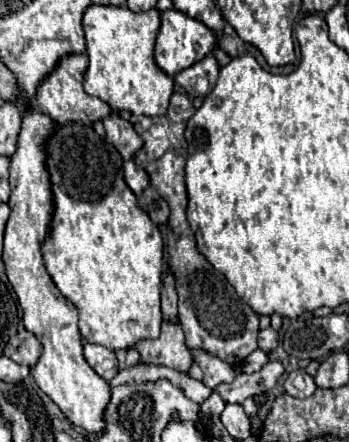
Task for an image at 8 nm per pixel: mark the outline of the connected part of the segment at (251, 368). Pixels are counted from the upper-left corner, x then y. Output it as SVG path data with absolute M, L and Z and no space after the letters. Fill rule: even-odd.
M256 350L256 352L252 352L252 354L246 358L246 362L242 364L242 370L244 370L244 372L256 372L256 370L260 370L264 364L268 364L268 362L270 362L268 352Z

